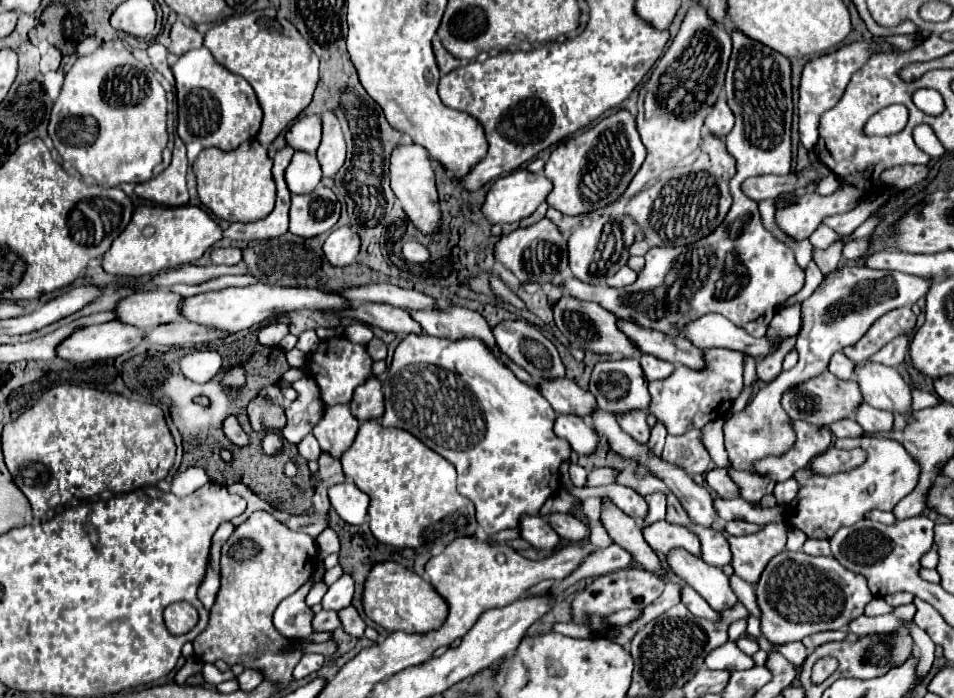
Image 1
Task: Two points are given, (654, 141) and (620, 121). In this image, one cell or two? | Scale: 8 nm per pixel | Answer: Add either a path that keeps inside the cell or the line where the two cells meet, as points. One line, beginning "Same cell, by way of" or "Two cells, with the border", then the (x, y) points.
Two cells, with the border (628, 189), (647, 156), (646, 147), (638, 132), (635, 114)

